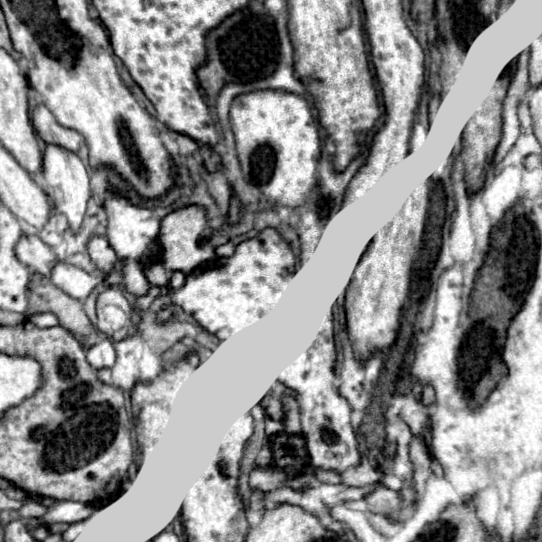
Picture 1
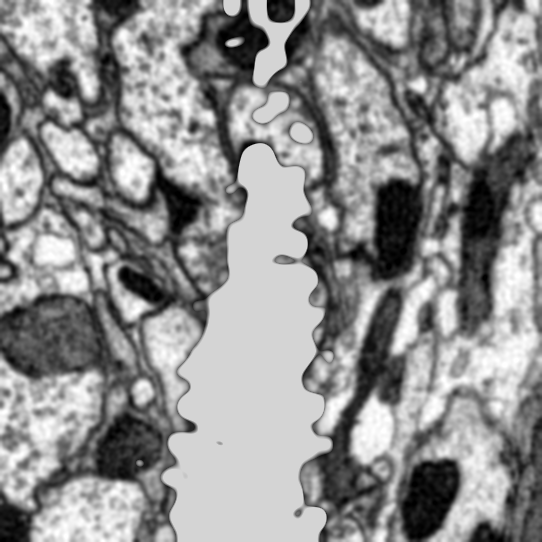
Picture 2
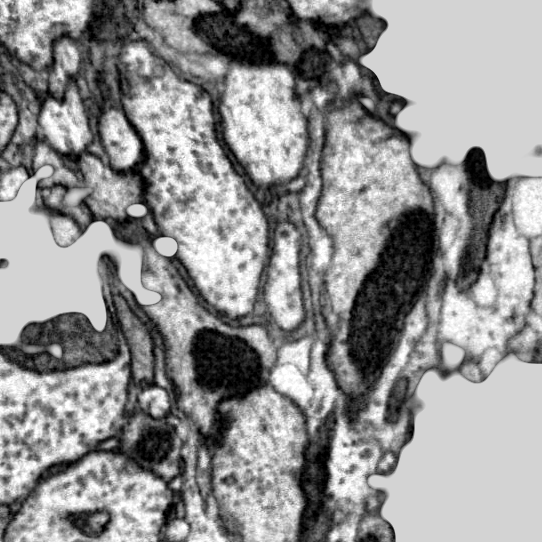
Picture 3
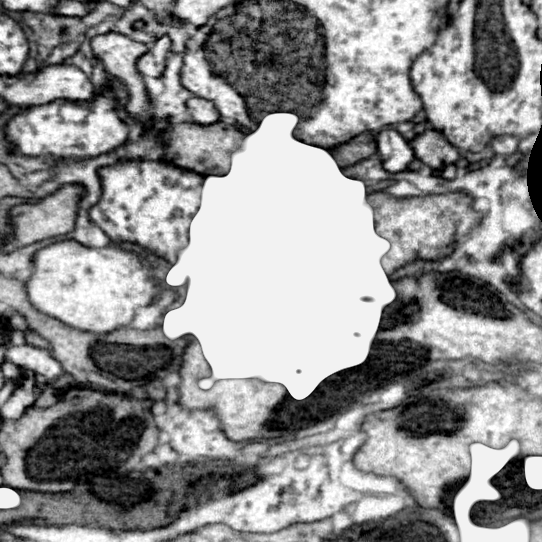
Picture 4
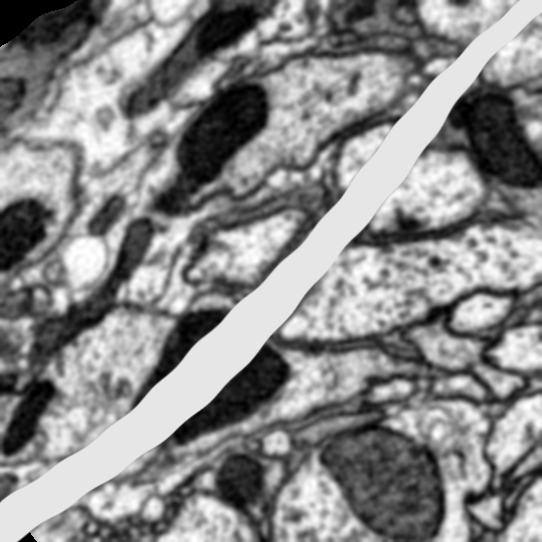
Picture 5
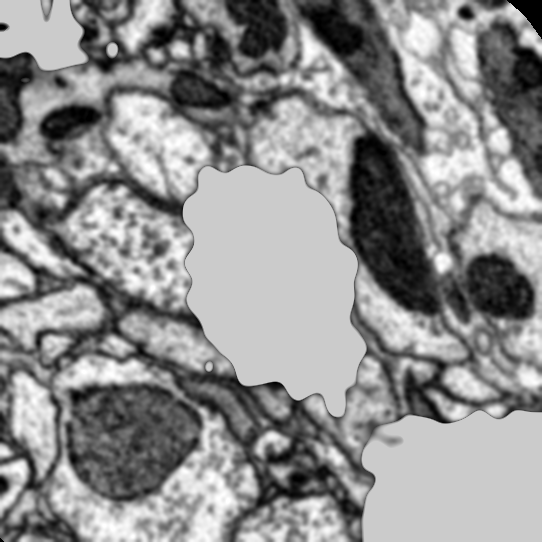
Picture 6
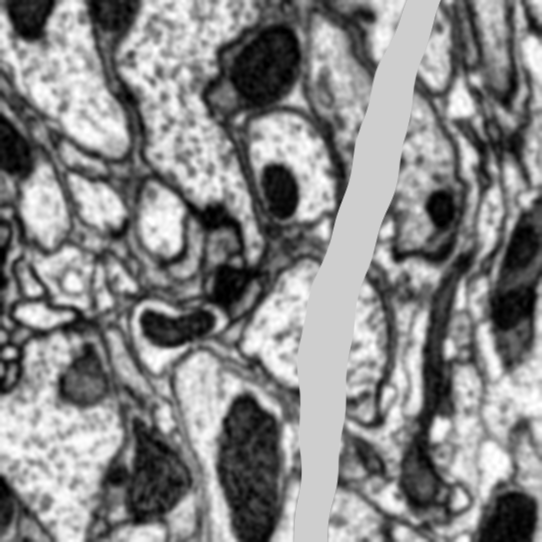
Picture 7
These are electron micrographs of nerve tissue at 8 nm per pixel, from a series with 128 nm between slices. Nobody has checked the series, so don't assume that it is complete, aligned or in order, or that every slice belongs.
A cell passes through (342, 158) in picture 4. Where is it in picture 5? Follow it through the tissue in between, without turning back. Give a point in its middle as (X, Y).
(315, 432)

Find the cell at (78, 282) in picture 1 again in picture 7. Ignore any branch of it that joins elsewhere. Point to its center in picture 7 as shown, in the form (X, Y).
(35, 313)

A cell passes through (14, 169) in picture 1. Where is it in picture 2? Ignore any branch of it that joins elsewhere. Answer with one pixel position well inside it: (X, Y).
(14, 429)

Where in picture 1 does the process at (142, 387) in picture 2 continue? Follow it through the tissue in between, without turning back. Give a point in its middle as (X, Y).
(102, 355)

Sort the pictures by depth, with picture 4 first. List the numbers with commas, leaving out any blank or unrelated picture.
4, 6, 3, 5, 2, 7, 1

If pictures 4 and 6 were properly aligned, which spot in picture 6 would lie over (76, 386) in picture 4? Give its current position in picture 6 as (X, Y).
(208, 55)

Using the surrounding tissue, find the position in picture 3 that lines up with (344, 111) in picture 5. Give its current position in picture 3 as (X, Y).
(341, 139)

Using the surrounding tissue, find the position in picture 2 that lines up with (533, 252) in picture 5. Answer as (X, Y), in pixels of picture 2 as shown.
(151, 77)

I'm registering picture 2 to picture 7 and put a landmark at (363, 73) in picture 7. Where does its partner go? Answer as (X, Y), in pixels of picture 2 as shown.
(363, 56)

